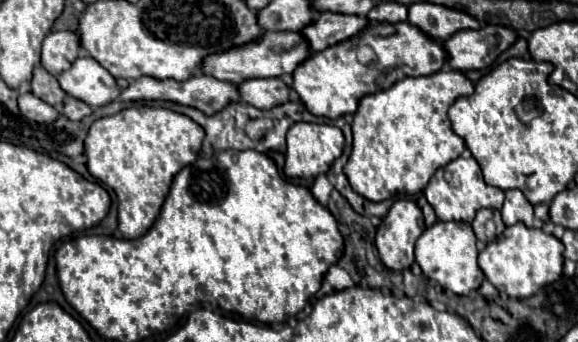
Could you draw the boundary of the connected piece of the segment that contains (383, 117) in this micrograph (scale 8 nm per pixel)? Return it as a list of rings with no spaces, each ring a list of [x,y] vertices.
[[[439,70],[429,76],[417,76],[417,78],[403,78],[395,82],[391,88],[379,90],[375,94],[367,94],[361,98],[359,108],[353,116],[353,148],[351,156],[345,164],[345,176],[355,192],[365,196],[371,202],[381,202],[395,192],[407,192],[417,194],[423,188],[427,188],[431,176],[447,166],[451,160],[459,158],[465,150],[463,138],[451,132],[451,124],[447,118],[449,106],[459,96],[471,96],[473,82],[459,70]]]

